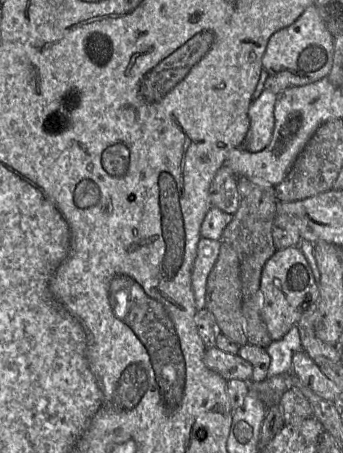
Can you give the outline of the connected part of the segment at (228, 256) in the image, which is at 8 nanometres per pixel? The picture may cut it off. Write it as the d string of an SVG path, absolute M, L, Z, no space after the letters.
M221 242L218 259L208 275L205 303L207 310L214 316L221 334L240 347L248 344L242 314L242 283L239 260L234 249L225 242Z

